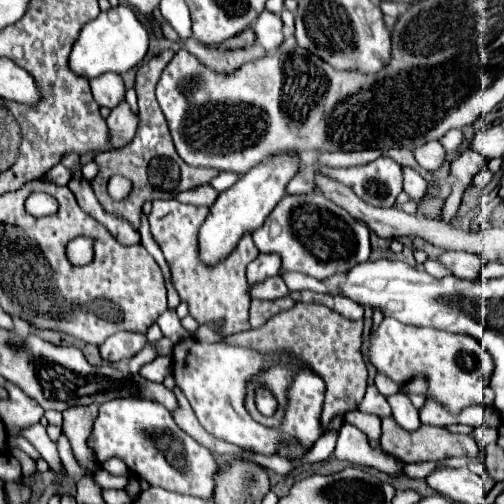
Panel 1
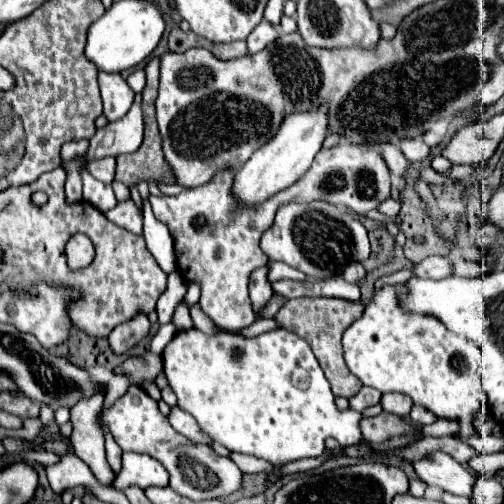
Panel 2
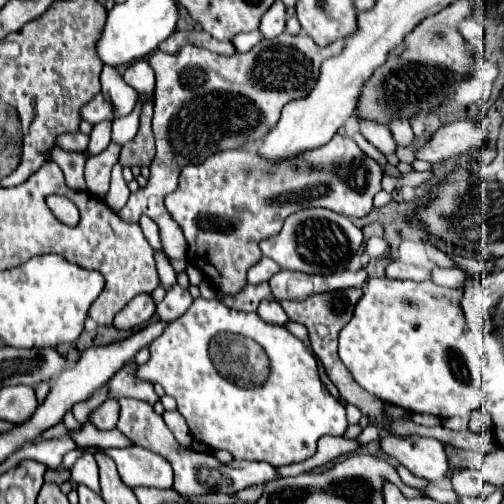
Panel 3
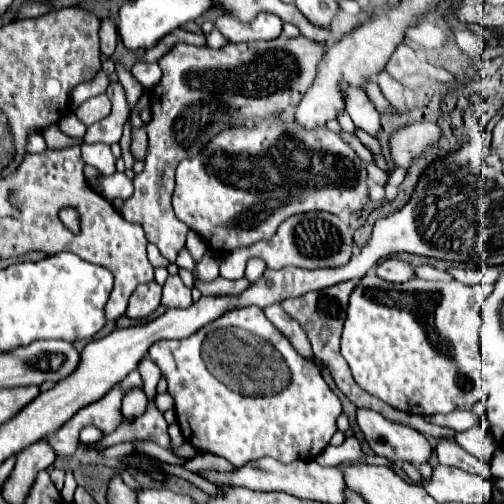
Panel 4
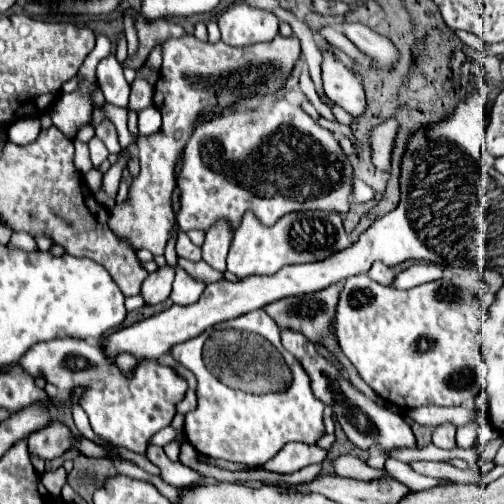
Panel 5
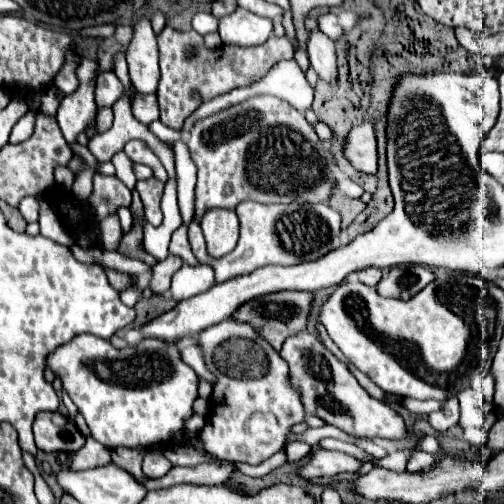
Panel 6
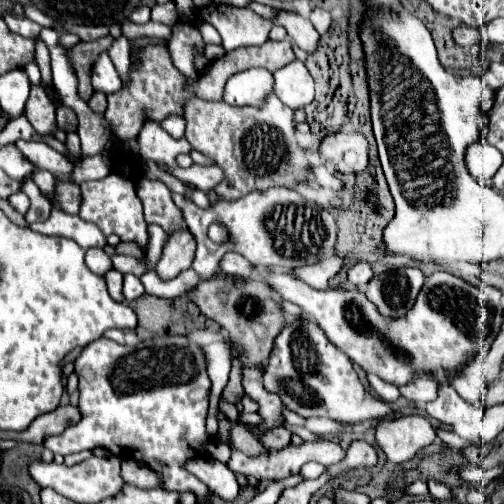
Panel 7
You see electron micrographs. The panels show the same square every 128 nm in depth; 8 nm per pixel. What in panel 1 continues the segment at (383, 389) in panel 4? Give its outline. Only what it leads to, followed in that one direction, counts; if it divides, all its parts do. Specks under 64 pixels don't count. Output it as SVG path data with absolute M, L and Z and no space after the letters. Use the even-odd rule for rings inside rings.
M384 318L376 336L370 338L368 356L374 368L390 376L396 384L424 376L430 386L428 396L434 396L452 412L460 412L462 408L476 404L486 408L494 406L494 392L490 390L494 360L474 336L452 334L436 328L412 328L398 320Z

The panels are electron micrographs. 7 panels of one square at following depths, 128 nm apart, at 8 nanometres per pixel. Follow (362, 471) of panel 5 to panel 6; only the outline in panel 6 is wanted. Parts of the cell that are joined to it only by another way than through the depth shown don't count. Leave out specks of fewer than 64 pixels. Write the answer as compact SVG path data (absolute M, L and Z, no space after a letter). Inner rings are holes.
M318 450L312 460L302 468L302 476L306 478L322 478L322 476L338 476L338 474L358 474L362 468L362 460L356 460L344 452Z

